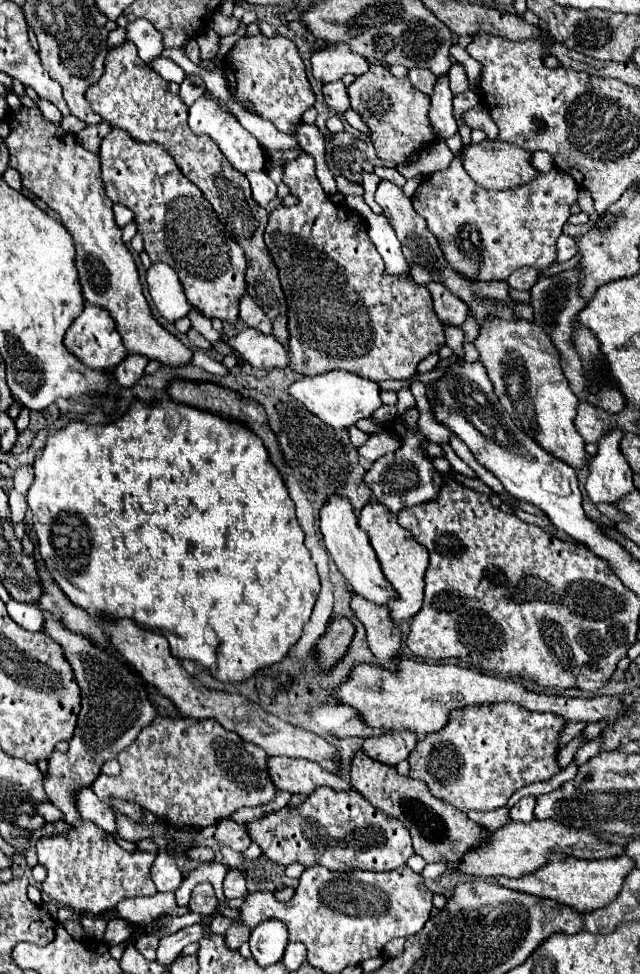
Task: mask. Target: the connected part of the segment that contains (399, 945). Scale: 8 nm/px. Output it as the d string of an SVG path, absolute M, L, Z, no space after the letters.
M395 938L384 947L384 954L389 958L399 955L404 950L405 938Z

